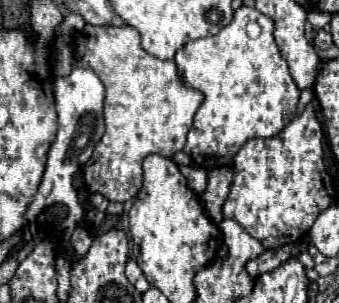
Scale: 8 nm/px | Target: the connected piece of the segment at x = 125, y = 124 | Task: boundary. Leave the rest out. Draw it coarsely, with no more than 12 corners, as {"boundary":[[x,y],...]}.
{"boundary":[[132,26],[76,36],[106,86],[84,180],[126,202],[186,144],[204,94]]}

